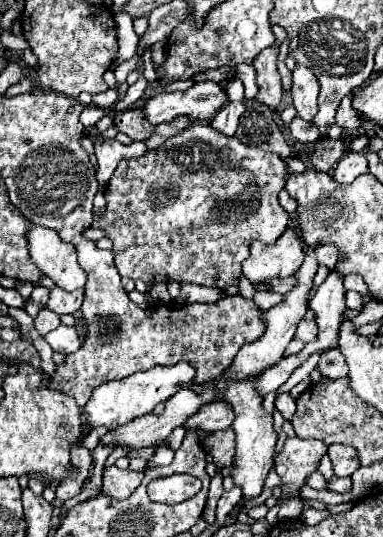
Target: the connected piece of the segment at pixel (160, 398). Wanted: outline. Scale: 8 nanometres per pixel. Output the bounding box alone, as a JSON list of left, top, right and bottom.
[83,362,201,430]

